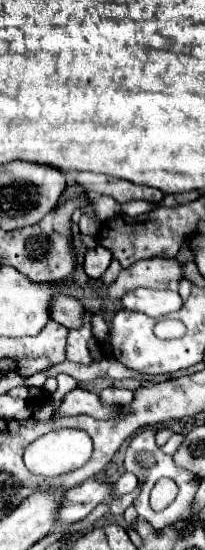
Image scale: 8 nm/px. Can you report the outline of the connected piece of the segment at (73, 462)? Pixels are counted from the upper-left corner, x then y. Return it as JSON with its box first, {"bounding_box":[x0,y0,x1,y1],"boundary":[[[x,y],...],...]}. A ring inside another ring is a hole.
{"bounding_box":[24,428,92,476],"boundary":[[[58,428],[24,450],[24,464],[42,476],[60,476],[84,466],[92,454],[92,438],[78,428]]]}

